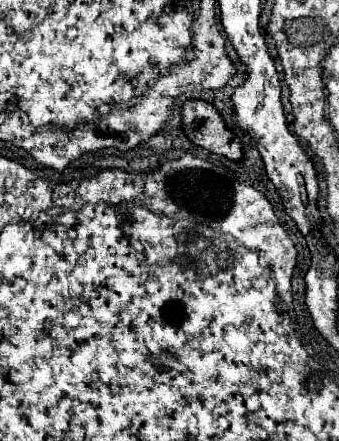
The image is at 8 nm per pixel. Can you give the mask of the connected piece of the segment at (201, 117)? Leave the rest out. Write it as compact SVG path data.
M188 100L182 108L184 134L200 148L206 148L228 160L242 160L242 142L226 126L220 112L204 100Z

